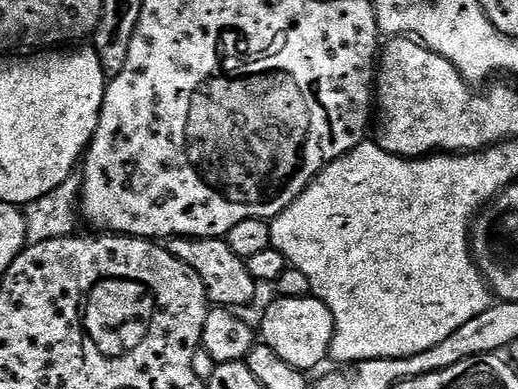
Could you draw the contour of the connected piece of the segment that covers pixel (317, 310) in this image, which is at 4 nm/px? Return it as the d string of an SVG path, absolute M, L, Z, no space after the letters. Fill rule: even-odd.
M312 295L273 299L261 317L261 329L259 325L260 340L271 347L271 351L275 351L283 363L291 363L291 367L302 371L310 371L327 361L334 331L331 311L327 311L325 304Z

